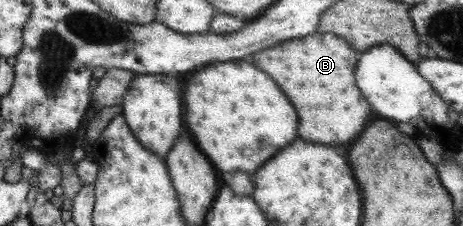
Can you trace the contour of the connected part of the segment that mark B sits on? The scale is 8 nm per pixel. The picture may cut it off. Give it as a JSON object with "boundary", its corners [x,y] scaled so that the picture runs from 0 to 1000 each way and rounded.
{"boundary":[[[674,150],[652,177],[626,177],[613,186],[605,212],[579,212],[544,239],[540,283],[566,301],[566,319],[575,319],[618,416],[618,434],[644,496],[644,602],[652,619],[670,619],[674,637],[743,637],[752,619],[765,619],[786,575],[799,513],[799,478],[765,381],[769,230],[739,168],[721,150]]]}

